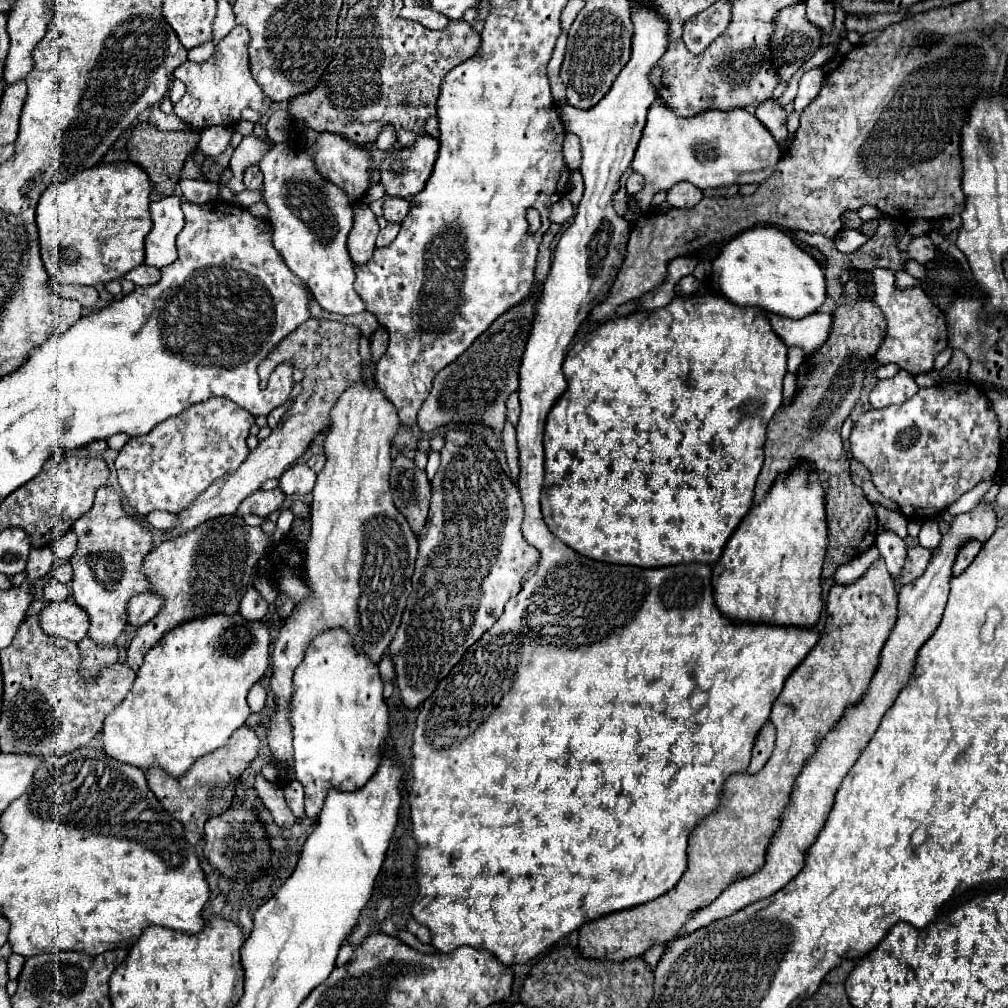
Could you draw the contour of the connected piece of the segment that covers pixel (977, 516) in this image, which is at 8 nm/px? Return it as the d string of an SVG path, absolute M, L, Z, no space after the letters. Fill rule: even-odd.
M981 500L971 512L959 514L951 520L949 532L943 534L941 544L933 550L933 558L931 558L925 574L921 578L917 578L915 582L899 588L897 622L881 650L877 672L873 674L865 696L861 696L861 700L857 704L849 706L843 712L843 718L819 742L817 750L809 756L801 774L797 776L789 806L785 808L785 812L781 816L781 824L779 824L777 832L773 834L773 840L765 852L763 868L759 868L753 876L737 880L733 886L727 886L725 892L721 892L721 896L717 896L717 900L713 900L711 904L707 904L705 908L695 912L687 920L685 928L681 928L681 932L675 938L695 932L697 928L705 928L719 918L727 918L733 912L749 906L751 902L769 898L771 894L779 892L789 880L793 880L793 876L797 876L797 872L805 864L805 852L807 852L809 844L813 844L813 840L817 838L817 832L821 832L821 824L825 822L825 816L829 816L829 808L833 808L833 796L835 796L841 780L845 778L849 768L857 762L861 748L865 748L865 744L871 740L873 732L877 730L877 724L881 722L883 714L893 706L893 700L897 698L901 688L909 682L909 676L913 674L913 668L917 662L917 652L923 646L923 640L929 638L941 622L941 616L943 616L943 610L947 604L947 596L949 596L949 580L953 578L953 560L955 560L961 544L965 544L969 540L987 542L993 536L995 528L997 528L997 512L985 500Z

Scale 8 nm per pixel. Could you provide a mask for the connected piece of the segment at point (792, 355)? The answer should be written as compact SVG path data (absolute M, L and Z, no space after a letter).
M789 348L789 372L795 374L803 360L805 360L805 354L801 352L801 348Z

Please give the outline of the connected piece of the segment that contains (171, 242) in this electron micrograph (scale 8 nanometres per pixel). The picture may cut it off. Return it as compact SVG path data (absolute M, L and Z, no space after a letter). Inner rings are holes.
M167 196L151 204L153 230L145 238L145 264L163 268L177 260L175 238L183 228L183 212L177 196Z

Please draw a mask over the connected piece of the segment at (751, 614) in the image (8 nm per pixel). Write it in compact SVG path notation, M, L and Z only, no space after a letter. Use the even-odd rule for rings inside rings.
M799 462L793 466L793 472L777 476L775 484L761 498L761 502L747 512L747 516L741 520L741 524L725 544L719 562L713 566L713 590L719 610L737 622L767 622L799 628L815 626L823 608L821 568L825 560L827 540L829 532L825 490L809 462Z

